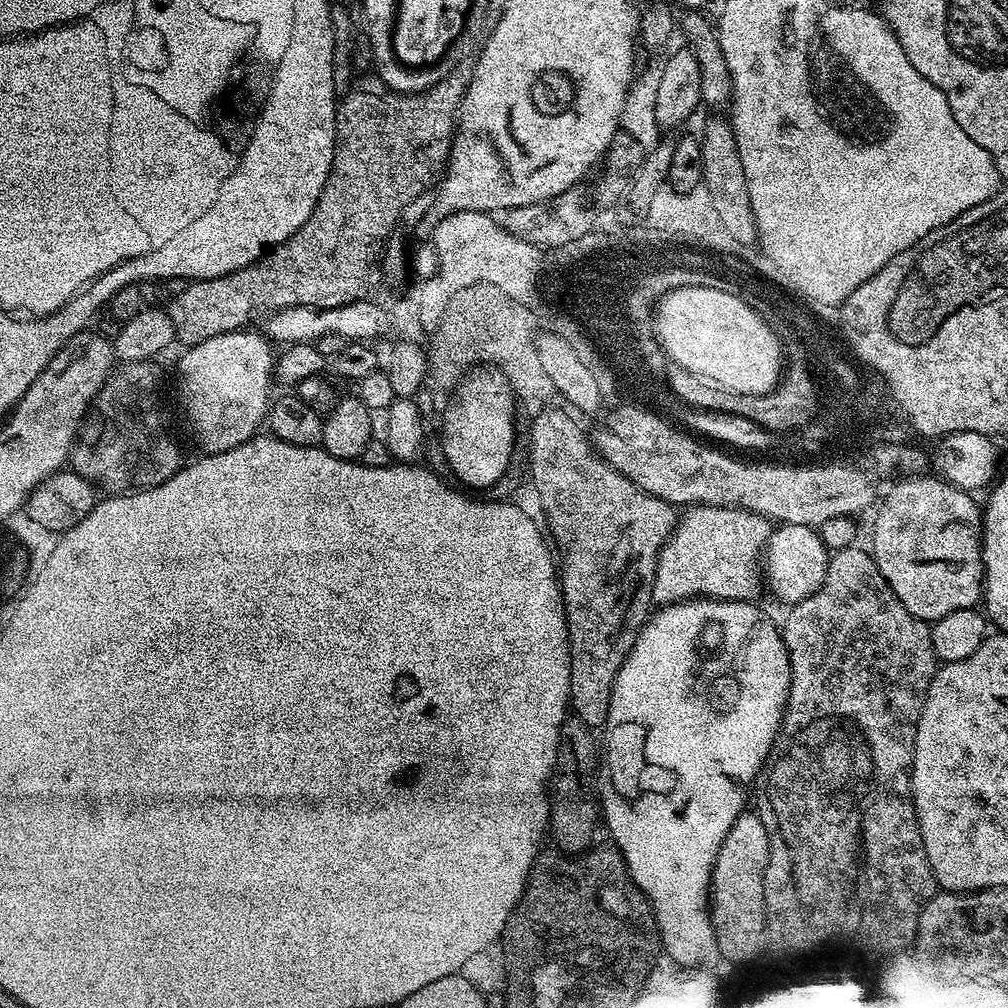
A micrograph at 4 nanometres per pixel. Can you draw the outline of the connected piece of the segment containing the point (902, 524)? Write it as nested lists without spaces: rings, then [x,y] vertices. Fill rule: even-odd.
[[[944,479],[937,483],[921,481],[918,484],[902,482],[884,511],[874,515],[870,551],[882,578],[890,582],[894,594],[919,620],[934,622],[954,610],[974,608],[981,603],[984,591],[984,546],[982,543],[982,508],[971,500],[969,493],[948,484]]]

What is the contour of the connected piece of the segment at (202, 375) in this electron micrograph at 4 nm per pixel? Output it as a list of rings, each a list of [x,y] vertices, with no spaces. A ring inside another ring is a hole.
[[[252,330],[227,332],[224,335],[211,336],[206,342],[191,345],[178,360],[178,388],[184,391],[184,401],[193,424],[201,438],[206,439],[205,447],[215,452],[234,450],[234,446],[242,446],[252,436],[261,431],[270,407],[268,390],[274,374],[276,356],[273,345],[265,335]]]

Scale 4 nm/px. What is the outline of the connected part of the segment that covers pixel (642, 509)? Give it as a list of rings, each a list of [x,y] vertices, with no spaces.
[[[557,413],[550,418],[545,414],[540,416],[533,436],[533,457],[540,464],[544,508],[547,508],[552,528],[555,528],[552,540],[558,549],[560,593],[568,623],[570,695],[574,697],[580,717],[584,716],[590,726],[598,726],[608,723],[610,694],[618,678],[618,670],[653,611],[652,587],[656,563],[668,535],[676,531],[678,512],[673,505],[651,496],[618,469],[612,468],[601,459],[596,448],[587,452],[580,436],[585,429],[581,422],[575,420],[577,417],[572,416]]]

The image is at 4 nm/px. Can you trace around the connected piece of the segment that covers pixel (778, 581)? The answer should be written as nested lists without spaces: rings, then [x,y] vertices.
[[[781,523],[773,527],[762,553],[762,572],[766,577],[766,588],[769,588],[784,606],[802,602],[822,586],[829,559],[830,549],[824,544],[815,527]]]

